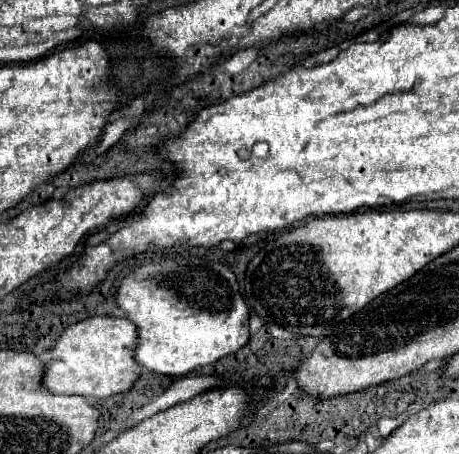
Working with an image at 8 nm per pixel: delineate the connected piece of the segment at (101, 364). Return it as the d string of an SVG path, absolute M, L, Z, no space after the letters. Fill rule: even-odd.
M91 316L67 326L49 350L51 358L41 374L43 388L51 394L77 394L91 400L127 392L141 372L133 358L135 338L135 324L127 322L127 318Z

